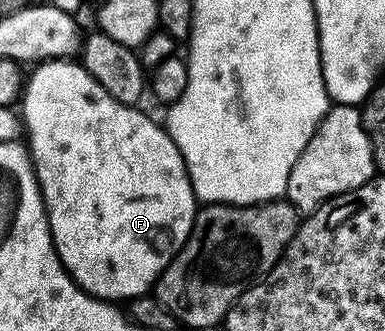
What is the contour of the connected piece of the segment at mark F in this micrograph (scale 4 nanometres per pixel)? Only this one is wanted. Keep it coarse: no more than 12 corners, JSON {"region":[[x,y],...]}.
{"region":[[77,60],[20,117],[66,272],[145,297],[196,198],[159,122]]}

